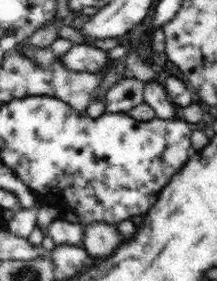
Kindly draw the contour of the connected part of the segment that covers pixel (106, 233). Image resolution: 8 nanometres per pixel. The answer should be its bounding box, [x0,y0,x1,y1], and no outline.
[83,223,124,258]

